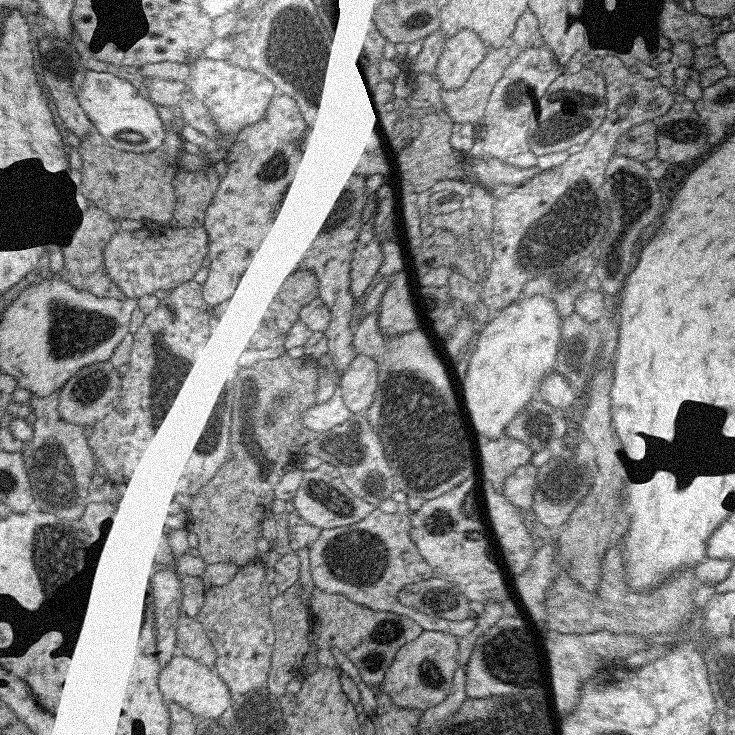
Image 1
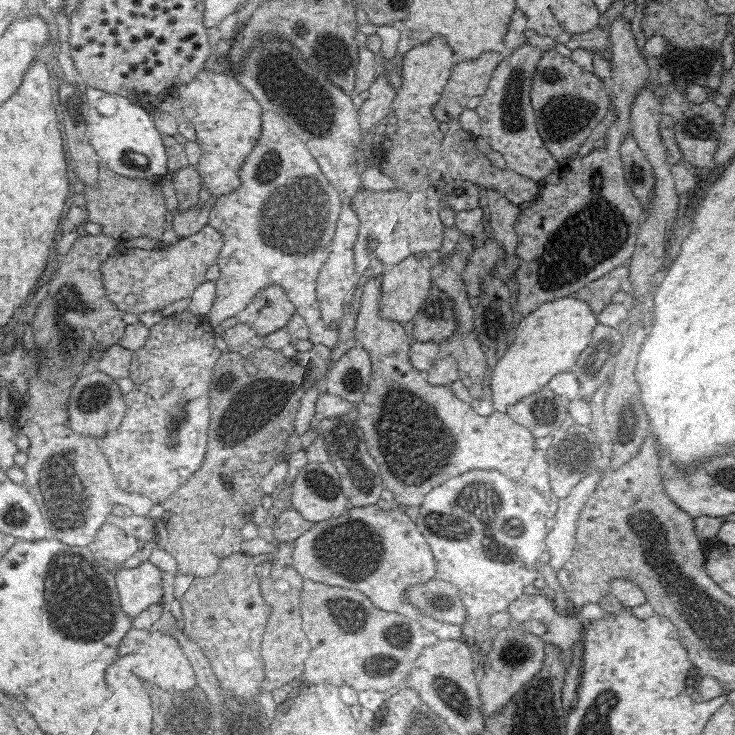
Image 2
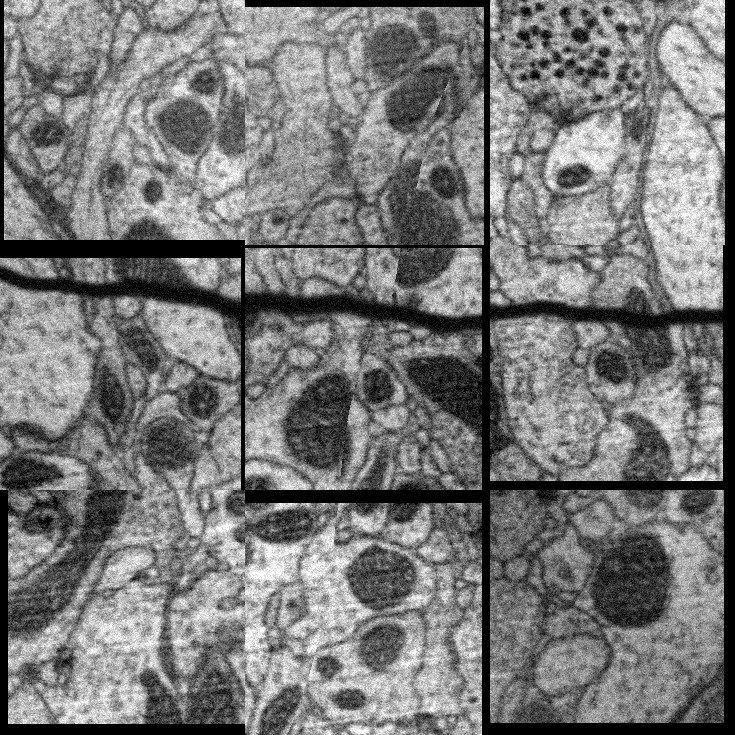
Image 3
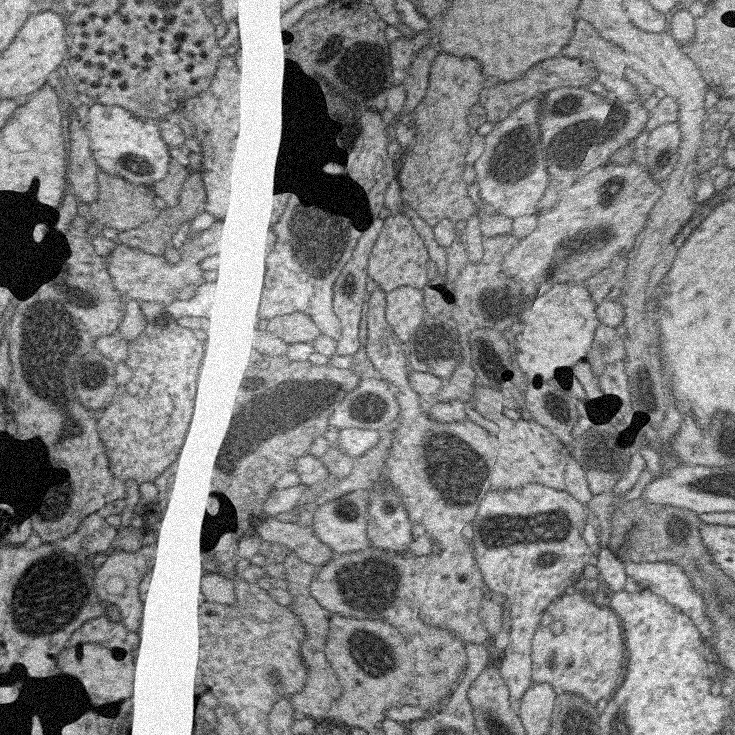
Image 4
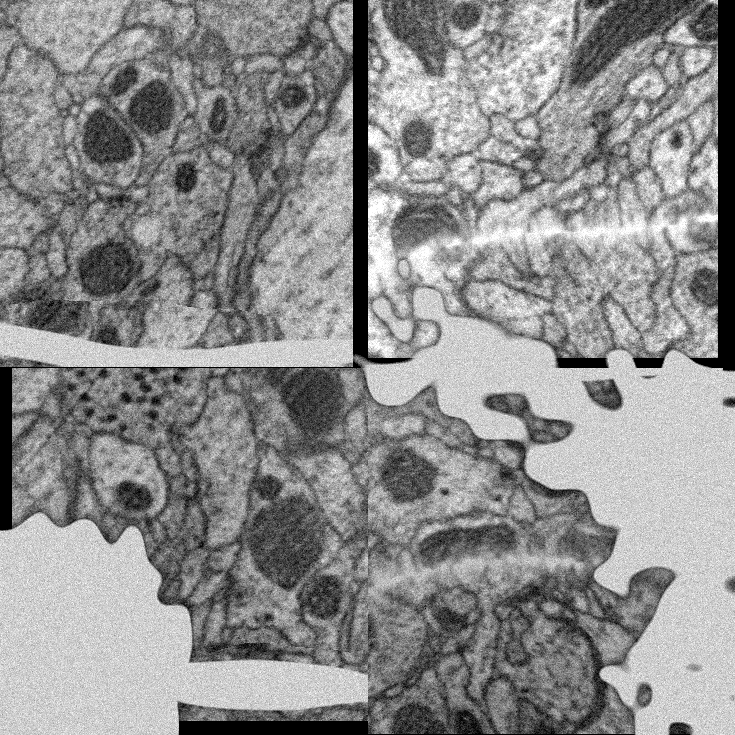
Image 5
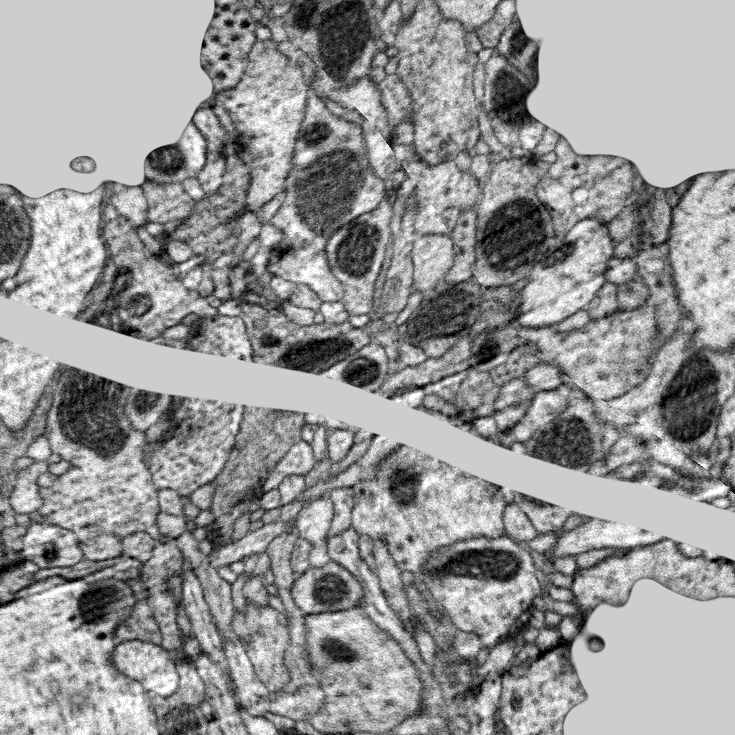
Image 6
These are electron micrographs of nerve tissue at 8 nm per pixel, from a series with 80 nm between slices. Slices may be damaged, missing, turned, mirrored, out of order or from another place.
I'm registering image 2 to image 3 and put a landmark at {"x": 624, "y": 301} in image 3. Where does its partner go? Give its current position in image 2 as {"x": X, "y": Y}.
{"x": 84, "y": 289}

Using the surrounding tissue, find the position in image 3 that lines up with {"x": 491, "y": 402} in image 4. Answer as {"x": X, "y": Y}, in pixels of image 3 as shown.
{"x": 262, "y": 357}

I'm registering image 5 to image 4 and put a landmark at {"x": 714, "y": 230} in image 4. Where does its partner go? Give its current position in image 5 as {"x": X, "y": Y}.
{"x": 288, "y": 211}

